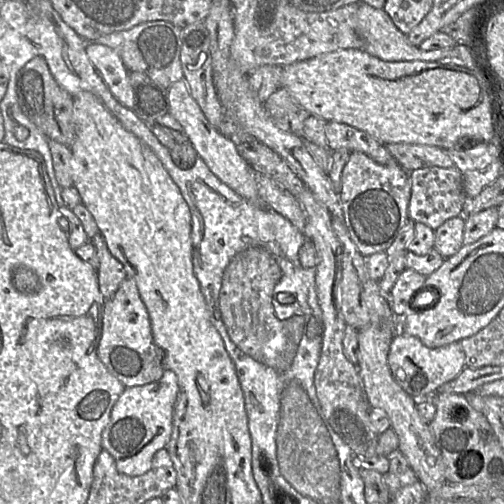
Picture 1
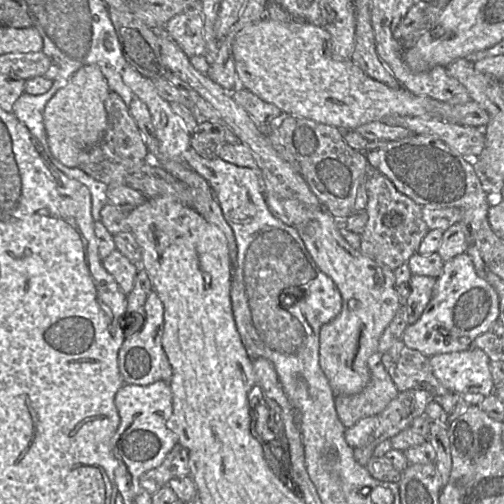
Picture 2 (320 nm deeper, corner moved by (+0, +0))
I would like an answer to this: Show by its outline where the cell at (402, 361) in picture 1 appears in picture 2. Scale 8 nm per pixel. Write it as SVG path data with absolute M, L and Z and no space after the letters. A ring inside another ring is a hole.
M479 348L429 357L434 376L448 390L479 403L494 392L490 359Z

